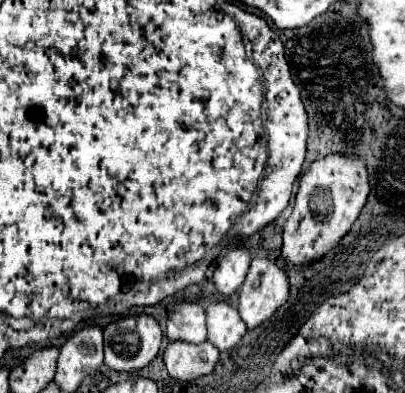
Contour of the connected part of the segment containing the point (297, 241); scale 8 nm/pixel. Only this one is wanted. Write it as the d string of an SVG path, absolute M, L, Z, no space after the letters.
M327 154L317 158L301 176L293 214L283 226L281 260L287 264L309 264L333 250L349 232L369 196L369 176L365 160L357 154Z

